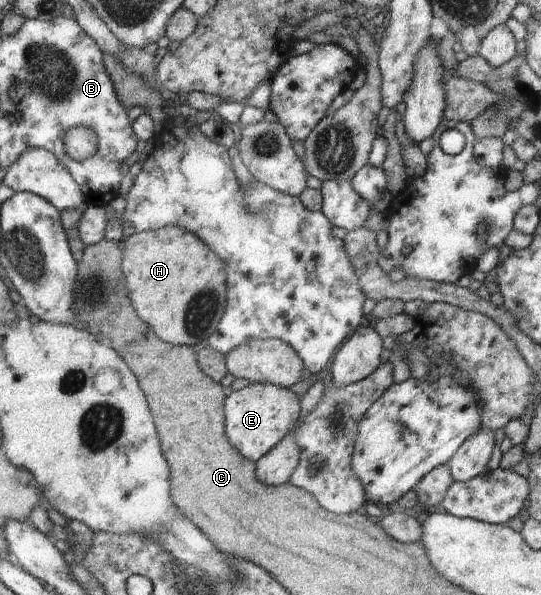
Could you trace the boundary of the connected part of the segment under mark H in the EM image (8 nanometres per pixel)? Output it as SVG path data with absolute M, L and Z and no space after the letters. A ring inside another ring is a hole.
M181 226L137 232L124 245L122 269L131 301L163 340L194 346L217 331L228 304L226 263L196 233Z

